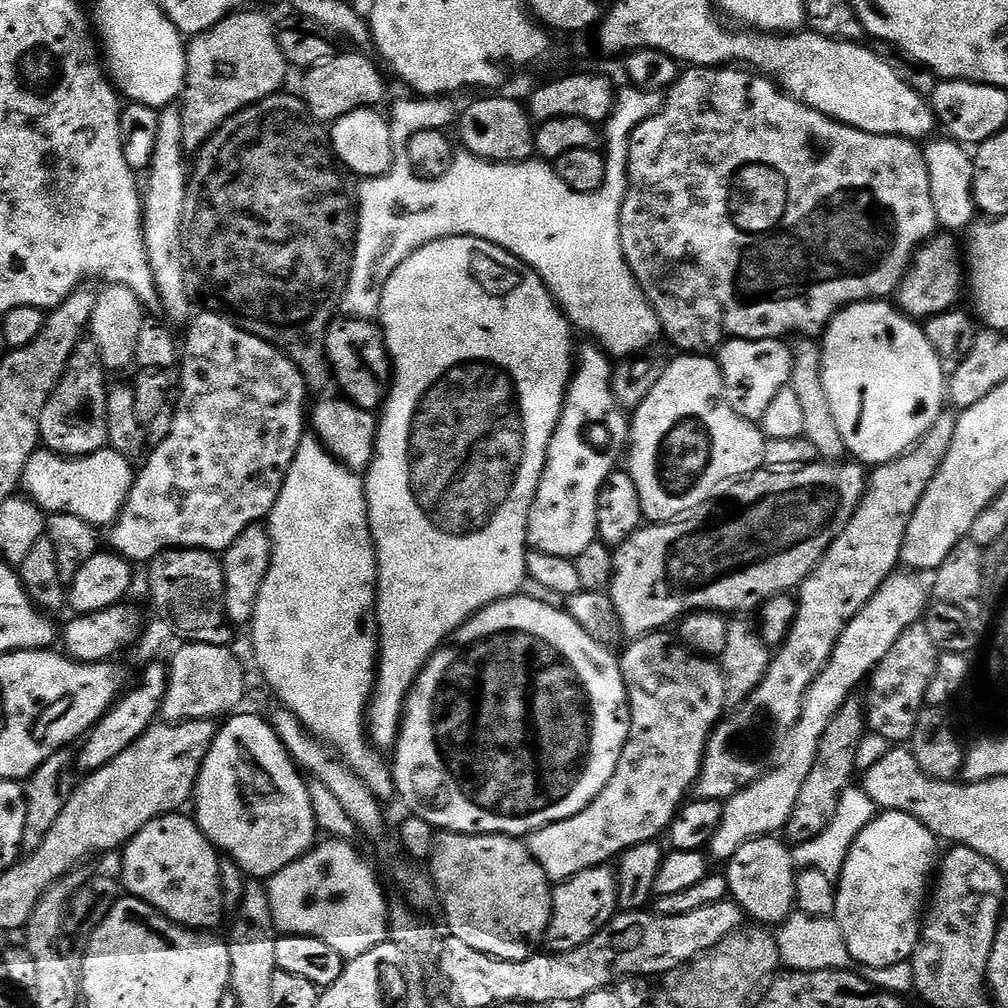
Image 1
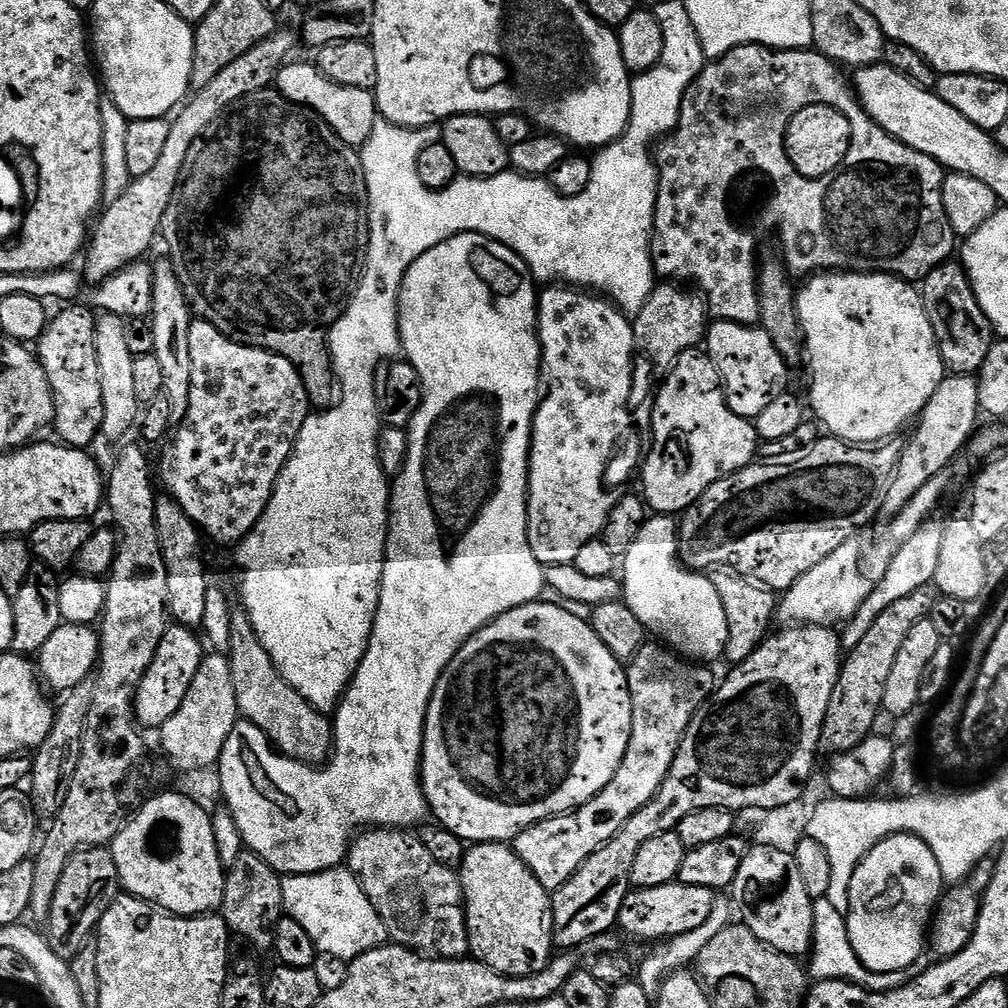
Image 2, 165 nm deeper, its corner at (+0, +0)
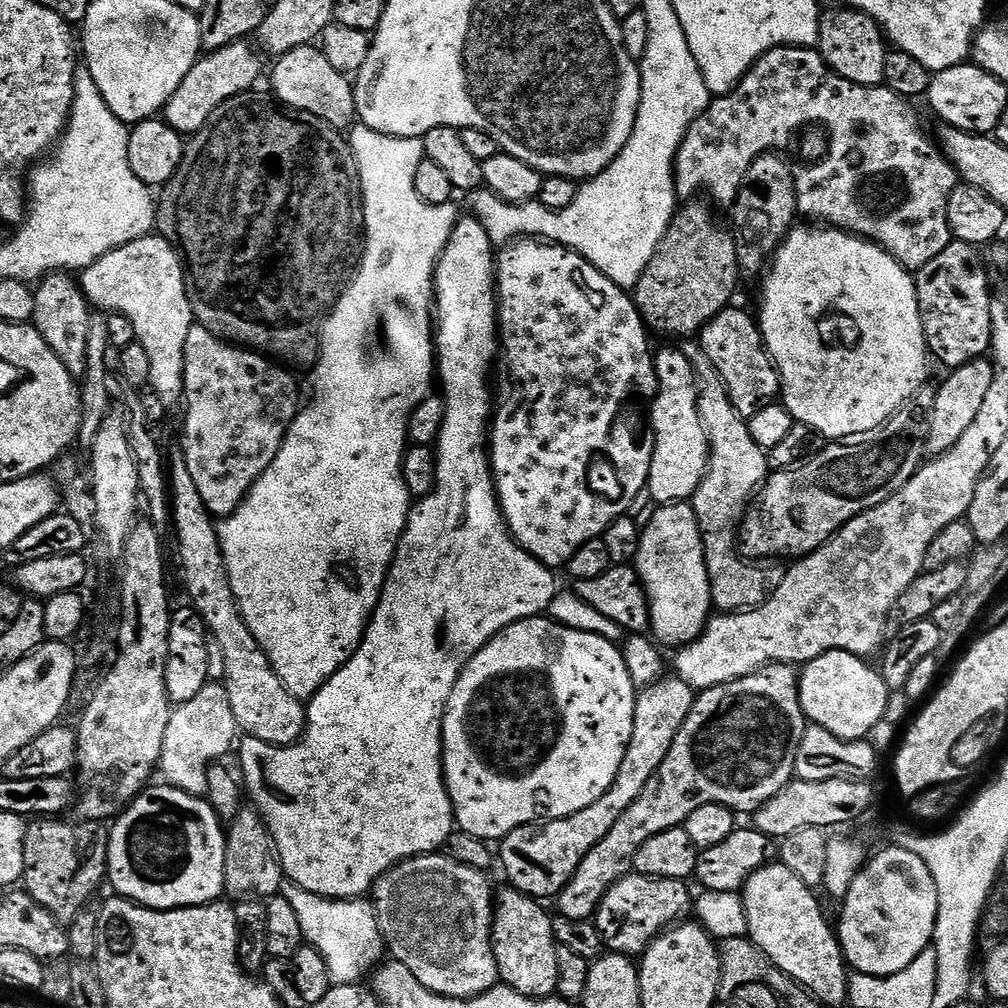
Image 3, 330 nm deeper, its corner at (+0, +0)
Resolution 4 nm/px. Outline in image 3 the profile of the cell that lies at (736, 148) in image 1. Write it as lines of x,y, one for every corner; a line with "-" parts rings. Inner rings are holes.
791,46
775,48
773,52
767,52
764,57
756,61
752,71
741,80
740,87
735,88
733,92
729,92
727,96
715,97
709,103
703,116
693,122
691,130
688,131
688,138
684,142
684,147
680,149
680,155
676,158
677,197
692,198
695,197
692,196
695,192
705,192
709,196
705,197
713,205
735,205
736,197
739,196
740,190
744,186
744,179
748,177
748,171
754,161
764,155
765,152
787,149
788,136
792,136
792,128
800,128
800,124
808,124
808,120
820,120
820,123
828,124
828,128
832,128
832,156
828,156
828,164
824,164
824,168
820,168
820,172
816,172
816,168
812,168
812,172
804,172
804,201
800,204
800,212
812,219
809,221
838,228
851,235
872,241
873,244
886,249
903,268
909,270
927,269
928,264
934,262
934,258
938,258
938,254
942,254
942,250
946,250
946,246
950,246
954,239
952,227
948,221
948,207
954,190
958,187
958,173
948,157
934,143
933,137
931,140
920,129
920,120
916,117
916,112
912,107
913,105
904,97
899,96
893,88
887,86
863,88
850,83
846,78
839,76
837,72
833,72
832,67
820,57
816,48
793,48

